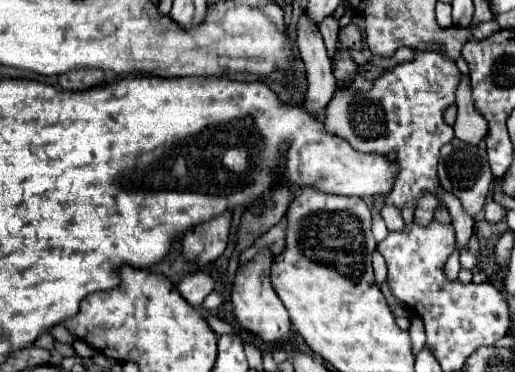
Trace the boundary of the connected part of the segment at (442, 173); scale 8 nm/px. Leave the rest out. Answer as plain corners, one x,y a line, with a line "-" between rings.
457,138
451,140
449,144
445,144
441,148
441,158
439,158
439,180
447,192
455,194
461,200
465,212
471,218
475,218
485,206
487,194
491,188
491,180
493,180
493,174
491,174
489,162
487,162
487,152
483,150
483,146
471,146

